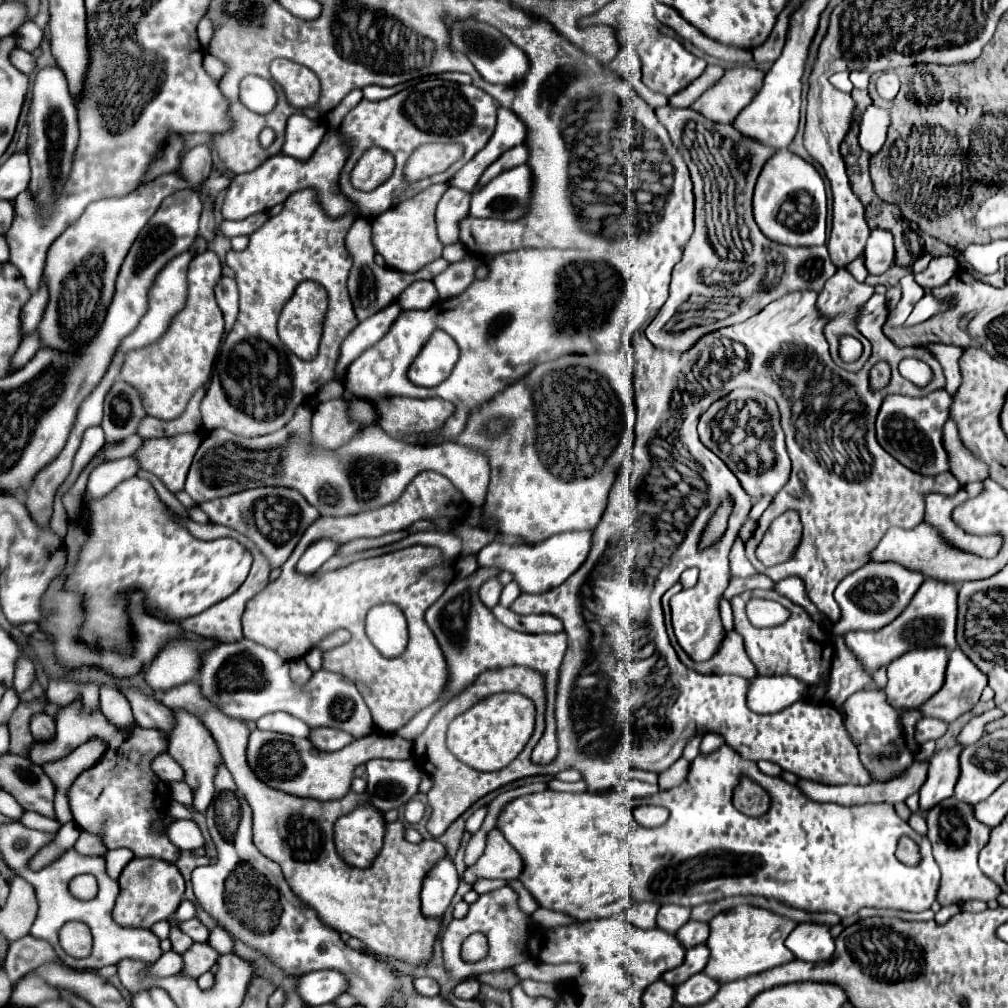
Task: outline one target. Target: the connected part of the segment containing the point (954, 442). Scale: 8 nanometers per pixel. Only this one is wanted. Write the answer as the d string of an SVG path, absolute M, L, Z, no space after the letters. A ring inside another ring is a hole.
M948 420L944 428L946 428L944 430L944 444L946 444L946 450L950 454L952 474L956 476L956 480L962 486L966 486L970 482L978 482L978 480L990 478L990 468L986 468L986 464L982 464L982 460L978 460L978 456L974 456L964 446L964 442L960 440L956 422Z

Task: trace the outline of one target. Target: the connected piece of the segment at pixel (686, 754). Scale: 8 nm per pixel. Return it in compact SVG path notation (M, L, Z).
M695 736L690 739L684 748L682 756L692 762L699 755L701 741L702 736Z

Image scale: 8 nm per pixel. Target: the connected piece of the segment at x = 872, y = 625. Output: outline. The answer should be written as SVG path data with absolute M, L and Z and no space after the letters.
M868 562L866 566L848 574L836 588L834 598L842 610L840 622L834 624L832 632L836 636L844 636L850 630L878 630L896 620L906 604L910 604L912 596L920 588L920 580L924 578L920 572L912 572L896 562Z

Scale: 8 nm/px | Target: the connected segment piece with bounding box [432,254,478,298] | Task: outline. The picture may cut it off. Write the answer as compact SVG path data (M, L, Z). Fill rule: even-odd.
M466 254L466 258L450 264L442 274L438 274L432 282L440 298L452 298L462 294L474 282L476 266L478 266L478 260L474 260L472 254Z

